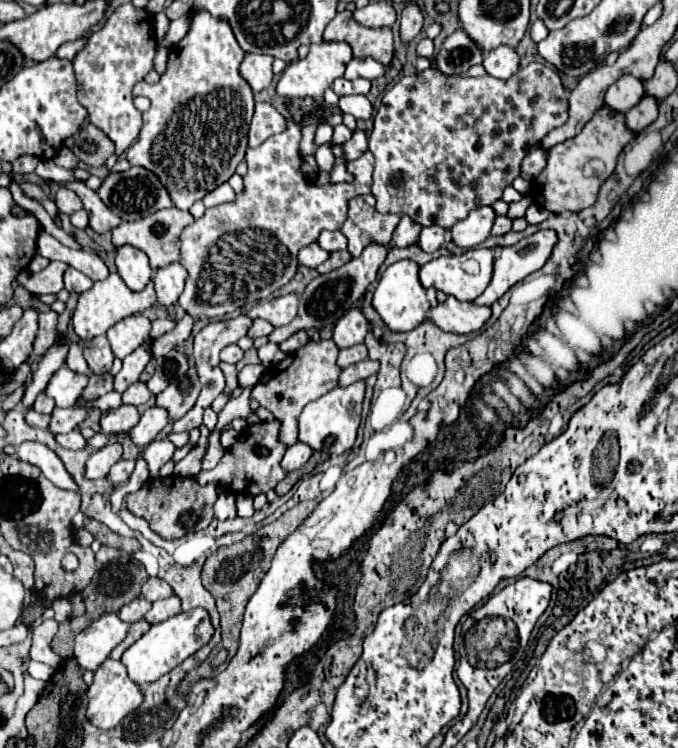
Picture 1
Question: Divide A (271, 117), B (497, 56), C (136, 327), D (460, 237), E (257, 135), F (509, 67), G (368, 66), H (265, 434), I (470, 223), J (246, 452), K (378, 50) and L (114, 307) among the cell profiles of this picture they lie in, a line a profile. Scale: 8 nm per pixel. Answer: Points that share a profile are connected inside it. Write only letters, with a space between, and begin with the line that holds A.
A E
B F
C
D I
G
H J
K
L

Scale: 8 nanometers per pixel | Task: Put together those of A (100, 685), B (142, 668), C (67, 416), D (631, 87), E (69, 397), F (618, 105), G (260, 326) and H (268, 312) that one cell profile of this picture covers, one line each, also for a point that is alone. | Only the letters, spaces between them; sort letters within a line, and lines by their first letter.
A
B
C
D F
E
G
H

